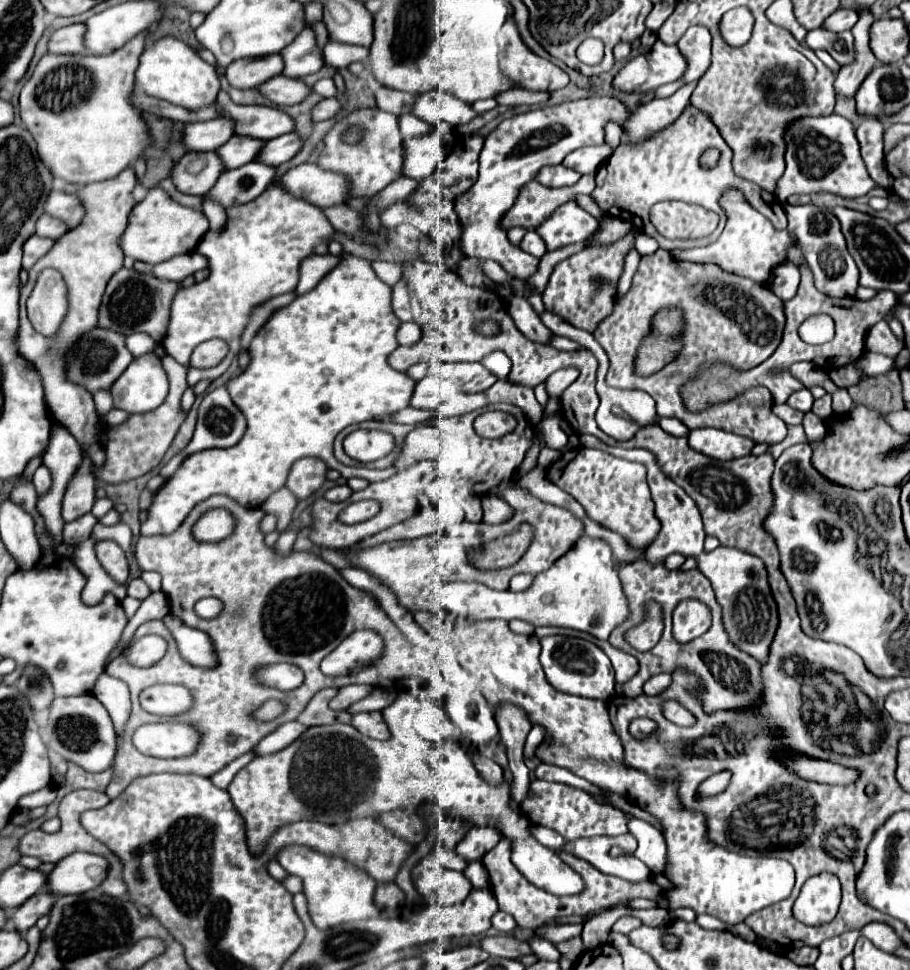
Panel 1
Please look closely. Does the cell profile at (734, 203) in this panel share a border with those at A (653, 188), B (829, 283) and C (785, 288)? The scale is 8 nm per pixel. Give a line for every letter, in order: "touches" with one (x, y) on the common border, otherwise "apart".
A: touches (750, 205)
B: touches (792, 236)
C: touches (774, 270)

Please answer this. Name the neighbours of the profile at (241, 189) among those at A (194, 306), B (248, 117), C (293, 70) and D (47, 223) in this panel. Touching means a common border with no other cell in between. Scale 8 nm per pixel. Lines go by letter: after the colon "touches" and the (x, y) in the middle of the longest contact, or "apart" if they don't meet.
A: touches (251, 199)
B: apart
C: apart
D: apart

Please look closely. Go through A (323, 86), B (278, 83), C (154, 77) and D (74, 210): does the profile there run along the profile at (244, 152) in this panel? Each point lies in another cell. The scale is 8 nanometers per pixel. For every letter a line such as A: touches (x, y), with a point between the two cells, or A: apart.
A: apart
B: apart
C: apart
D: apart

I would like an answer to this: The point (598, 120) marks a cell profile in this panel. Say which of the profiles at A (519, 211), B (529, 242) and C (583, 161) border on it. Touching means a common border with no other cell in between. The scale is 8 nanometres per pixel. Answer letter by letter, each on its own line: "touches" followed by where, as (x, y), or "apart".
A: touches (512, 205)
B: touches (529, 253)
C: touches (581, 147)

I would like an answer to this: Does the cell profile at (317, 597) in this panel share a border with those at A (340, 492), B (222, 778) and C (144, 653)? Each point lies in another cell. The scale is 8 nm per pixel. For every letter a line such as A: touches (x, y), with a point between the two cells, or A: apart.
A: apart
B: touches (229, 763)
C: touches (158, 660)

